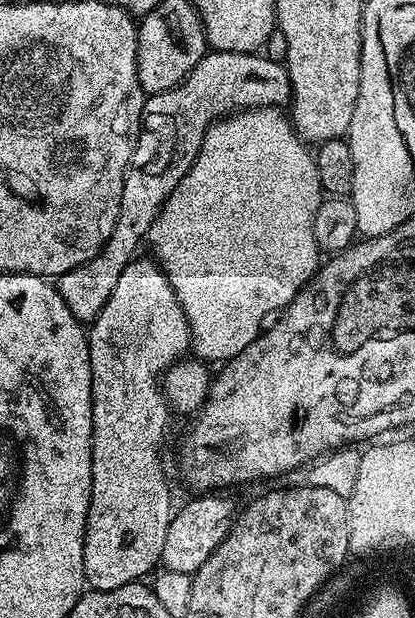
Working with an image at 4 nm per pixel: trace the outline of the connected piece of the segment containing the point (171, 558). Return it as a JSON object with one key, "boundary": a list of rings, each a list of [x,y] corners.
{"boundary":[[[194,495],[186,506],[179,508],[168,523],[168,535],[164,535],[164,551],[161,564],[172,571],[193,574],[220,547],[236,520],[236,508],[230,495]]]}

